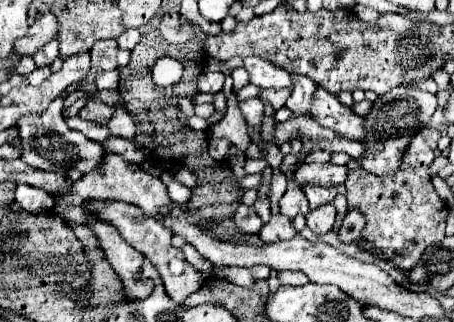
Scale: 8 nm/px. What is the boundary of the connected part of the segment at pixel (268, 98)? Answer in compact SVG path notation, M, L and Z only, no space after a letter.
M264 89L258 97L260 97L262 101L266 101L266 103L270 103L274 111L278 111L278 109L284 107L286 99L290 97L290 91L288 91L288 89Z

